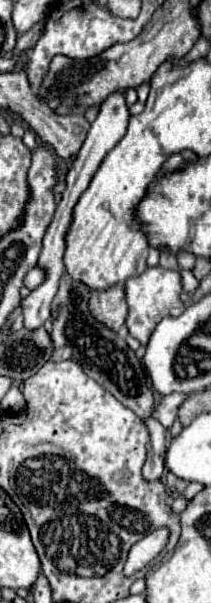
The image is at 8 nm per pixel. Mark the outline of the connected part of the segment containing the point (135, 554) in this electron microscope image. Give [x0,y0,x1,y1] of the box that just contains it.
[123,528,169,576]

